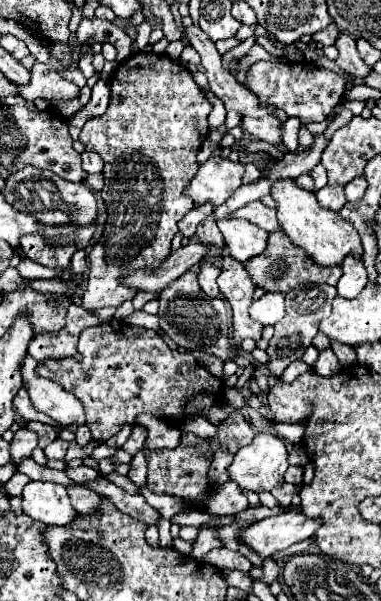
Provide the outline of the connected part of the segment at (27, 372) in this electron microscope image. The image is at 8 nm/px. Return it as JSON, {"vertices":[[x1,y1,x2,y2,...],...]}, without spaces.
{"vertices":[[27,356,21,364,21,374,23,374,23,382,29,390,29,398,33,402,33,406,41,412,45,412,47,416,51,416,55,422,59,422,61,426,83,426,85,424,85,408,83,404,77,400,77,396,71,396,71,392,67,392,65,388,61,388,61,384,35,376,35,366,37,362]]}

